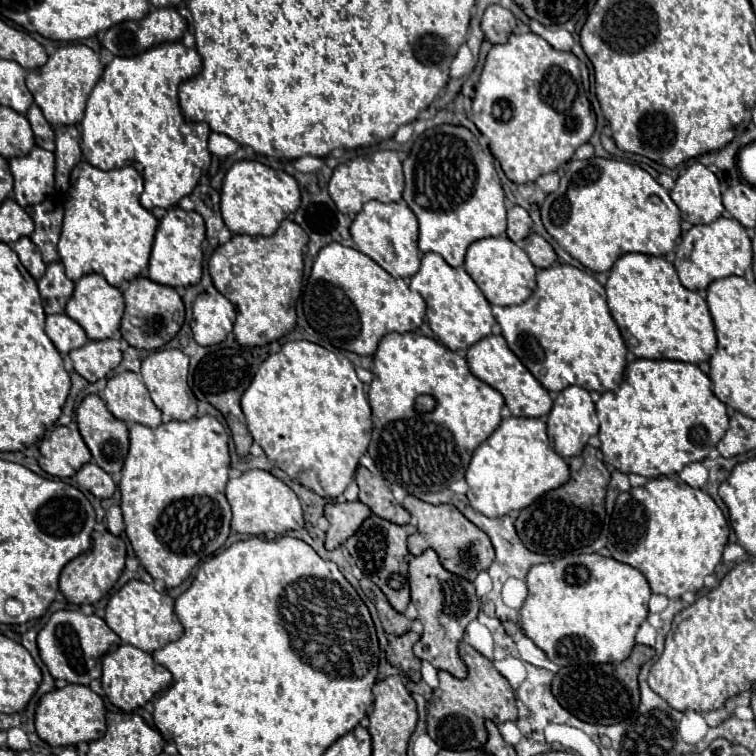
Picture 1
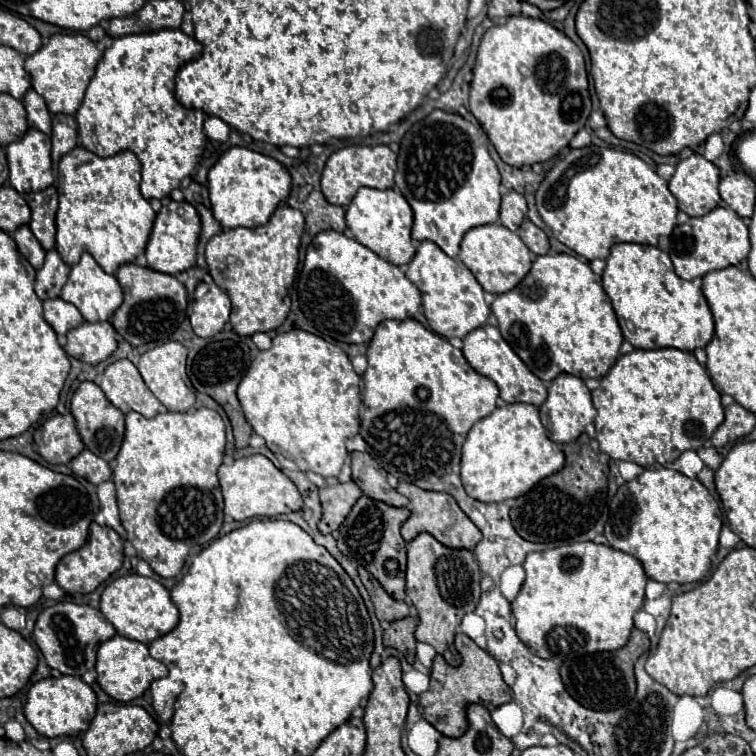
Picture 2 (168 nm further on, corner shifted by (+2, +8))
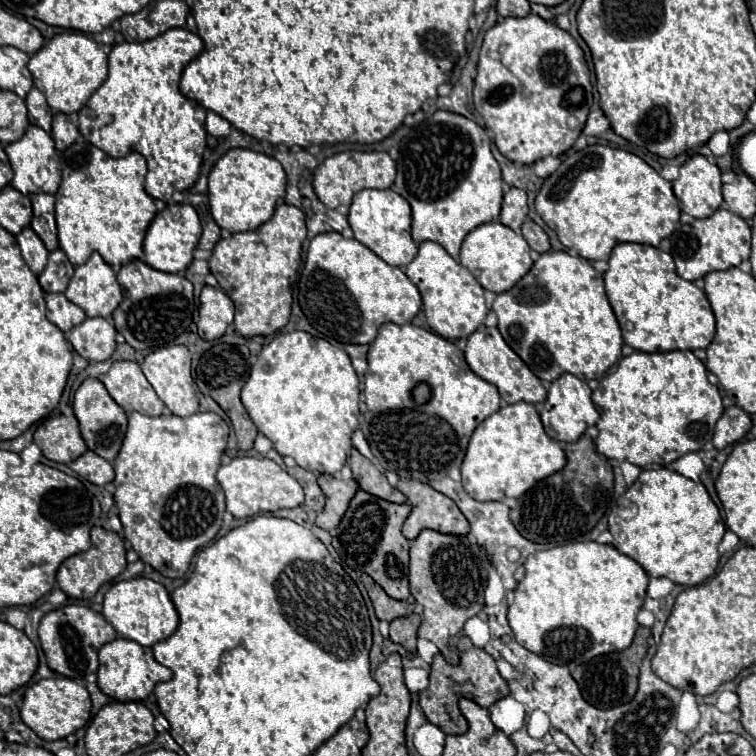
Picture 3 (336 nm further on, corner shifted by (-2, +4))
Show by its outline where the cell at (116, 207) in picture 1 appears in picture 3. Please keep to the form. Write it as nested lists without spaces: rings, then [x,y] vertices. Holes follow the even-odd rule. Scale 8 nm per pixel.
[[[79,136],[63,152],[61,172],[63,172],[63,182],[55,194],[55,220],[57,220],[59,246],[67,254],[69,262],[73,266],[79,266],[79,264],[87,262],[87,258],[93,252],[99,252],[109,266],[119,268],[135,258],[141,258],[145,232],[157,214],[153,198],[143,188],[145,174],[147,174],[145,158],[137,152],[131,152],[125,158],[111,158],[103,150],[89,144],[83,136]]]

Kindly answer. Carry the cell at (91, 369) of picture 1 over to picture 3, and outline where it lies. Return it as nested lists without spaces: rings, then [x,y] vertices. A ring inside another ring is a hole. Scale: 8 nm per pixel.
[[[97,316],[97,318],[85,318],[79,326],[71,328],[69,342],[73,348],[87,360],[107,360],[115,352],[115,326]]]

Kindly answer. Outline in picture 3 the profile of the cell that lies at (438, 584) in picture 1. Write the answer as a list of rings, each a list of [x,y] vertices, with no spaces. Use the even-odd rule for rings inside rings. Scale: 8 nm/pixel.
[[[423,530],[415,542],[411,544],[409,563],[409,587],[410,592],[415,596],[415,600],[423,606],[423,622],[419,626],[419,636],[431,640],[441,654],[445,656],[447,662],[457,664],[457,648],[453,644],[457,632],[461,632],[463,624],[471,618],[477,616],[483,610],[483,592],[487,586],[487,576],[489,576],[489,566],[491,560],[489,556],[483,554],[483,548],[475,542],[469,542],[469,536],[453,536],[453,534],[441,534],[435,530]]]

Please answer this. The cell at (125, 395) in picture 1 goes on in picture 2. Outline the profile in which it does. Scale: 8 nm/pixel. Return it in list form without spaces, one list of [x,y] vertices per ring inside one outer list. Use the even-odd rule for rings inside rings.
[[[117,360],[105,368],[99,380],[107,400],[123,414],[139,412],[145,418],[153,418],[159,412],[159,402],[151,390],[147,390],[139,370],[129,360]]]

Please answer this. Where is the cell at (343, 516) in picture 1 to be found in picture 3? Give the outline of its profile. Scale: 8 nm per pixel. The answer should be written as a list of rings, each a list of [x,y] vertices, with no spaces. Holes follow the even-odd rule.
[[[325,474],[319,478],[319,486],[327,498],[323,512],[317,516],[315,524],[325,530],[333,530],[339,524],[339,518],[343,518],[355,490],[359,490],[359,484],[355,480],[339,480],[339,478],[327,478]]]

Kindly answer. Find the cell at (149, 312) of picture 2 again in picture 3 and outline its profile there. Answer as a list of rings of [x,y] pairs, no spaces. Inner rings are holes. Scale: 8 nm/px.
[[[131,260],[121,266],[117,280],[123,288],[123,302],[113,312],[113,324],[125,342],[135,350],[169,346],[189,328],[195,304],[193,284],[185,276],[159,272],[141,260]]]

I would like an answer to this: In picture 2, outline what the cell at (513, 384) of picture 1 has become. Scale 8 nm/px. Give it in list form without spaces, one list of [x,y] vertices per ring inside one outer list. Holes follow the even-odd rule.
[[[481,326],[473,332],[469,332],[465,338],[463,338],[463,356],[467,358],[467,362],[483,376],[491,378],[499,392],[501,392],[501,398],[509,404],[513,402],[525,402],[525,404],[533,404],[533,406],[541,406],[545,400],[547,400],[547,388],[545,384],[523,364],[523,360],[513,352],[513,348],[503,340],[499,328],[495,326]]]

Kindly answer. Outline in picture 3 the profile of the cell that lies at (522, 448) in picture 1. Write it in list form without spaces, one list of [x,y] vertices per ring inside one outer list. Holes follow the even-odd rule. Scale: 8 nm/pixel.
[[[517,402],[499,408],[483,420],[467,446],[461,476],[465,492],[475,500],[503,500],[519,498],[539,480],[559,472],[565,466],[565,452],[557,440],[551,440],[539,420],[533,404]]]

